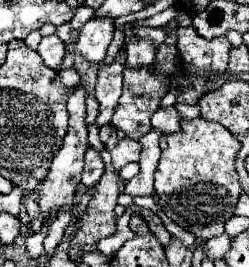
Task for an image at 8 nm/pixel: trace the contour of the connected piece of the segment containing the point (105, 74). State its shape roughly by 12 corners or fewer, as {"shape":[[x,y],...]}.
{"shape":[[125,45],[97,77],[97,129],[111,123],[121,95]]}

